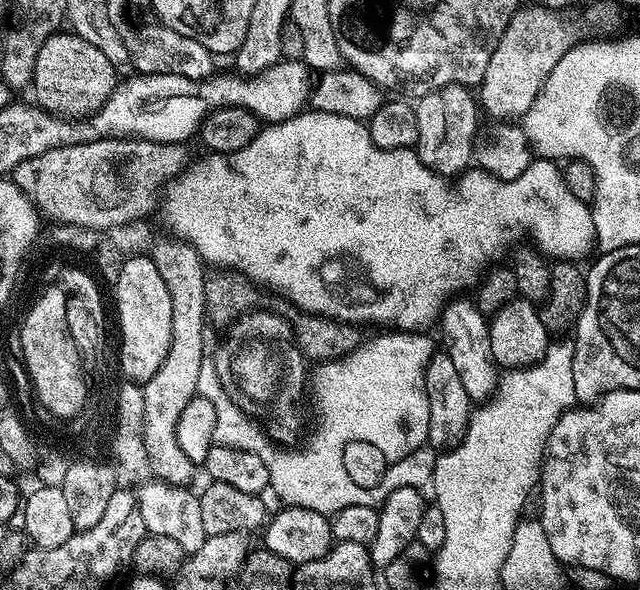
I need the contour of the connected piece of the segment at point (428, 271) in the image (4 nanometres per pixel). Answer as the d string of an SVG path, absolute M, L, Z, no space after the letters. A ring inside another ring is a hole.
M303 111L296 117L271 124L263 128L257 139L248 143L248 147L227 157L214 155L209 159L211 161L203 169L198 169L191 175L190 182L186 185L186 193L178 197L178 206L174 209L173 232L179 238L189 241L207 266L237 269L267 290L278 289L274 290L277 296L287 297L296 308L303 309L305 313L330 317L333 321L348 321L359 327L365 326L365 321L375 321L376 324L386 325L382 327L389 327L394 331L425 330L425 325L430 325L433 321L435 324L441 318L447 301L461 294L458 293L461 289L479 284L480 278L495 260L493 257L515 244L514 233L522 233L527 229L535 242L546 237L546 159L531 160L524 175L512 181L501 181L499 177L491 177L481 168L471 168L461 174L462 198L458 201L457 195L446 186L449 184L437 173L433 173L419 159L414 149L381 149L376 147L376 143L372 143L370 130L363 122L348 119L344 115L313 111Z

